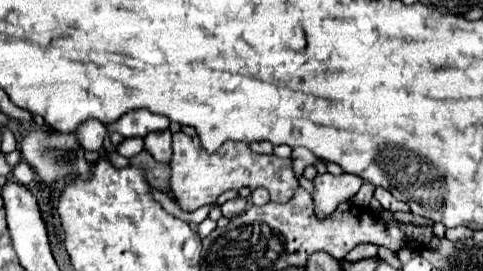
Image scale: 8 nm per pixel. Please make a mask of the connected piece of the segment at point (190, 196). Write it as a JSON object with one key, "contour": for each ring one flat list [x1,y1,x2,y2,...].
{"contour":[[184,132,174,134,174,154,170,160,170,180,168,190,172,200,184,210,194,212,200,206,214,204,216,198,226,190,240,190,242,186,258,188,264,186,270,192,270,200,288,202,298,188,298,180,292,172,290,158,278,158,274,154,256,154,248,148,246,142,224,142,218,152,204,152,198,136,188,136]]}

